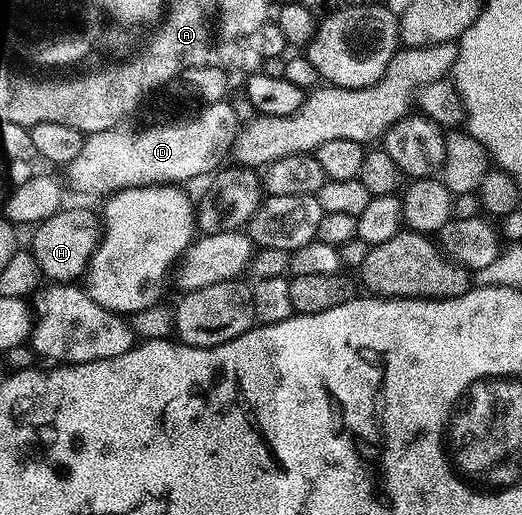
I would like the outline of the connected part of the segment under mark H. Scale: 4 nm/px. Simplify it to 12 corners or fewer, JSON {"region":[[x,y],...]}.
{"region":[[62,207],[32,229],[42,277],[72,284],[103,237],[89,208]]}

